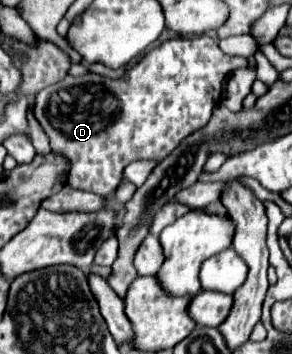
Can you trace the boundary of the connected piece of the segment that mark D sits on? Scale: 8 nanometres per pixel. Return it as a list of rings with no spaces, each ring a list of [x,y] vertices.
[[[208,35],[170,39],[146,53],[120,79],[106,79],[96,73],[86,73],[82,77],[66,75],[62,81],[36,93],[32,111],[50,139],[52,153],[62,155],[70,163],[66,185],[78,191],[106,197],[118,187],[126,165],[140,159],[162,161],[170,153],[170,149],[176,149],[186,135],[206,125],[212,109],[222,99],[222,81],[228,77],[228,73],[244,65],[248,65],[246,57],[226,55],[220,49],[218,39],[212,39]]]

